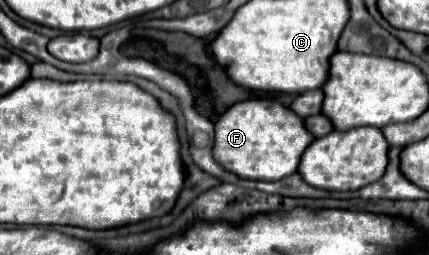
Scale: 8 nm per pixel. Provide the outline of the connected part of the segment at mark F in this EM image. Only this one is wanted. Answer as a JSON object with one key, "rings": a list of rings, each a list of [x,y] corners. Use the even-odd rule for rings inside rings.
{"rings":[[[246,99],[240,103],[234,103],[224,111],[224,115],[214,125],[214,147],[212,155],[220,167],[226,171],[232,171],[234,175],[240,175],[240,179],[252,179],[252,181],[280,181],[296,171],[300,155],[310,145],[314,137],[306,131],[302,119],[292,113],[288,107],[280,105],[274,99]]]}

